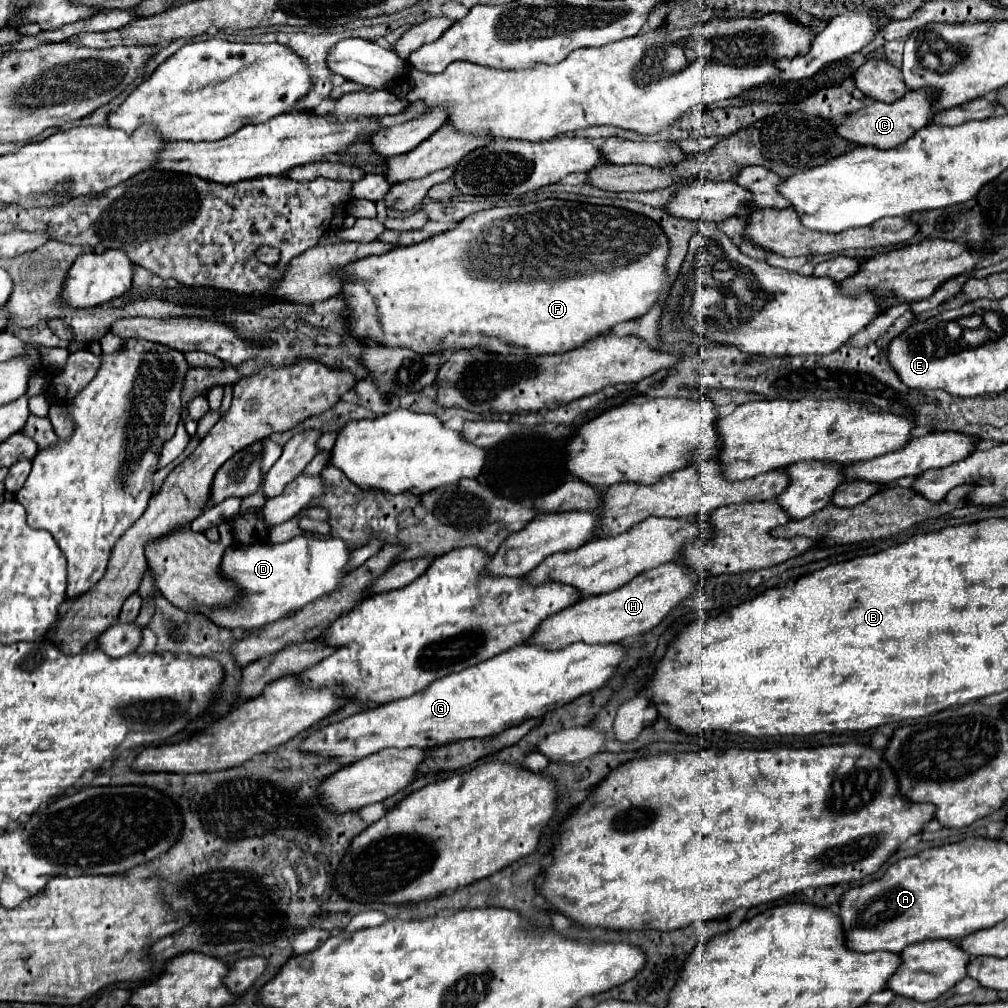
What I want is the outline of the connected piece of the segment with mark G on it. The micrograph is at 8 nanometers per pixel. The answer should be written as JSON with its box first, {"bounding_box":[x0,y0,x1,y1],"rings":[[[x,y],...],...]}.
{"bounding_box":[298,643,626,765],"rings":[[[572,643],[560,651],[546,651],[536,645],[516,645],[490,661],[432,681],[428,689],[418,691],[412,697],[378,705],[338,723],[330,723],[310,733],[298,749],[302,753],[334,757],[342,765],[350,765],[388,747],[434,749],[462,739],[492,737],[494,733],[502,733],[502,729],[520,725],[526,719],[544,717],[548,711],[554,711],[576,697],[600,689],[614,675],[624,655],[626,649],[620,643]]]}

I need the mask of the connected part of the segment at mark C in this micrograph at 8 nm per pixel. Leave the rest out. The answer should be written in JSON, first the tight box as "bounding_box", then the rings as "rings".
{"bounding_box":[836,89,934,149],"rings":[[[932,89],[906,91],[904,97],[894,101],[894,103],[872,101],[872,105],[866,105],[860,111],[848,113],[836,125],[836,135],[854,143],[854,145],[870,145],[870,147],[876,147],[876,149],[892,149],[892,147],[904,143],[908,137],[912,137],[914,131],[918,131],[918,129],[922,129],[930,123],[930,117],[934,115],[932,101],[934,101]]]}

